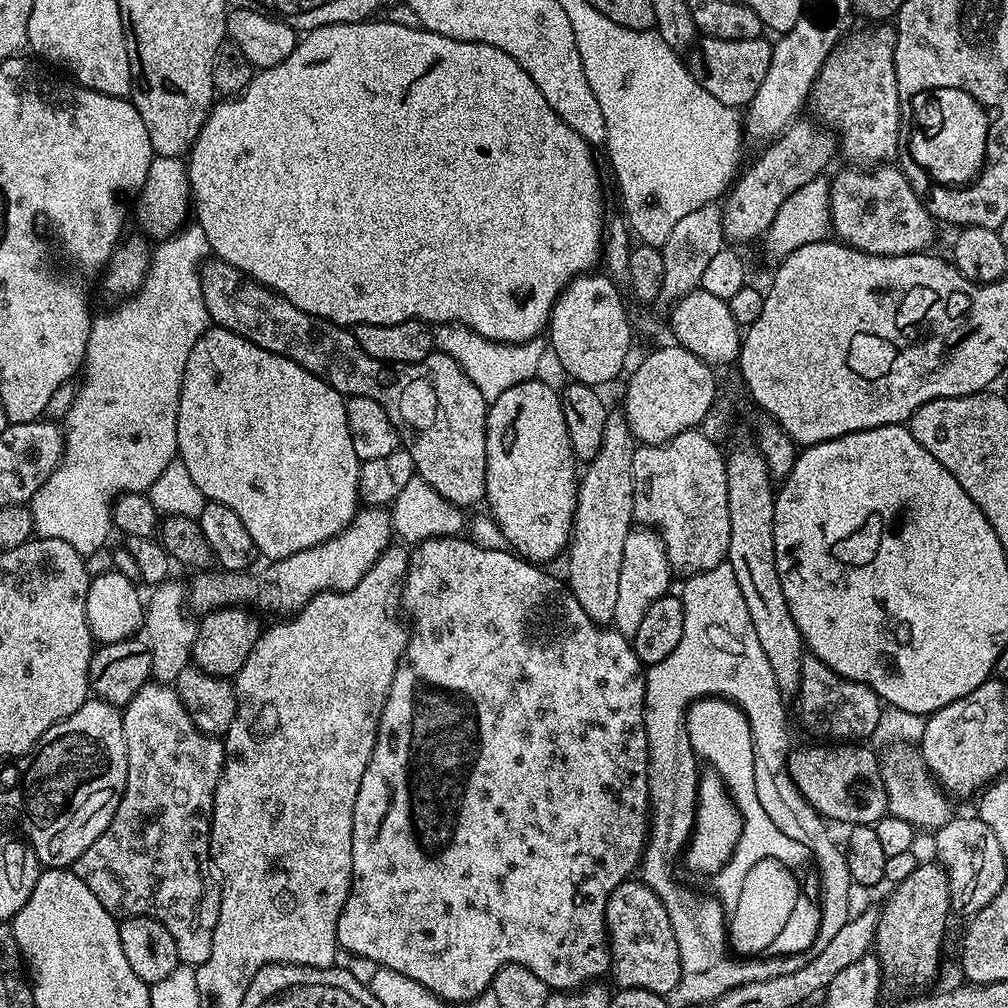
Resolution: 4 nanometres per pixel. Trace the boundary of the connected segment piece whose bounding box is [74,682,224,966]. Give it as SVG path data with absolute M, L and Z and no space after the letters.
M159 682L144 684L142 690L138 690L138 694L134 694L130 703L123 705L122 715L124 718L122 730L124 731L126 762L128 763L124 793L118 802L118 810L114 814L110 826L106 826L106 830L102 830L102 834L98 834L95 842L76 859L74 871L78 878L82 878L82 882L86 882L86 886L90 886L94 898L98 898L98 902L102 902L102 906L106 906L108 913L117 918L148 916L150 919L156 919L174 938L174 942L178 946L180 963L199 966L206 962L206 958L210 958L210 946L214 946L214 926L218 926L218 914L220 913L220 884L214 875L212 853L208 847L208 833L210 831L209 817L212 815L214 806L214 794L224 769L224 745L217 737L205 736L203 732L196 729L186 706L178 698L175 687L167 684Z

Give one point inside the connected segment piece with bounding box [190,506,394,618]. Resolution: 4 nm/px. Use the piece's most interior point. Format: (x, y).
(287, 585)

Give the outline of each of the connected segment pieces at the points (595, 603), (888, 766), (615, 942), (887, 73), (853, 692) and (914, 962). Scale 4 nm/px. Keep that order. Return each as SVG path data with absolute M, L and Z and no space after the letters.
M610 414L602 433L602 446L578 480L576 519L572 521L572 539L566 549L568 556L568 589L578 598L578 606L595 624L611 625L618 599L618 574L622 571L622 546L634 527L634 454L638 441L633 438L623 415Z
M889 744L883 751L884 753L879 753L878 759L880 780L885 790L887 815L902 818L917 830L923 830L923 828L935 830L952 819L954 809L951 803L953 801L929 772L917 745Z
M629 878L622 881L608 899L606 922L612 954L610 976L611 979L616 979L615 987L641 988L663 997L675 993L680 981L678 942L674 938L674 926L670 926L670 914L666 914L666 906L662 906L658 894L654 894L654 890L650 890L650 886L644 883L643 879Z
M868 26L865 32L854 32L845 35L832 48L812 83L806 104L809 109L812 107L811 115L834 133L839 155L844 155L849 165L884 166L895 161L900 150L900 103L898 78L894 70L896 30L892 26Z
M811 654L805 655L802 662L802 678L800 688L794 697L794 703L796 703L796 712L800 715L805 730L810 735L817 736L816 740L820 742L864 742L867 736L875 737L882 707L882 701L874 689L867 688L865 684L842 678L834 670L830 670L830 666L826 666L826 662L822 662L817 656Z
M938 862L931 863L917 863L914 874L902 878L902 882L891 889L888 901L879 911L874 945L881 969L893 968L906 983L920 988L916 990L927 989L924 987L940 972L940 955L944 952L944 935L952 912L946 870Z

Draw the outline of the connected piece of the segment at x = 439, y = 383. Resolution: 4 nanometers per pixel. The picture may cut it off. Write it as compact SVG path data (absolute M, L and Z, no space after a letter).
M209 259L203 265L200 285L208 319L215 327L230 330L258 348L270 350L270 354L290 358L290 362L302 366L310 374L322 378L322 382L334 386L334 390L338 390L345 398L374 398L374 402L378 402L378 406L382 406L382 410L390 414L390 422L394 422L403 451L410 454L415 475L424 479L442 498L449 500L461 510L467 510L471 504L484 500L489 401L482 398L482 390L478 390L478 386L474 386L470 378L466 378L466 374L458 366L458 362L454 362L454 358L433 350L426 358L422 358L422 362L383 364L380 360L370 358L370 354L366 354L366 350L358 346L355 331L306 314L306 310L298 310L294 302L279 296L265 284L252 280L246 273L239 272L225 260Z

